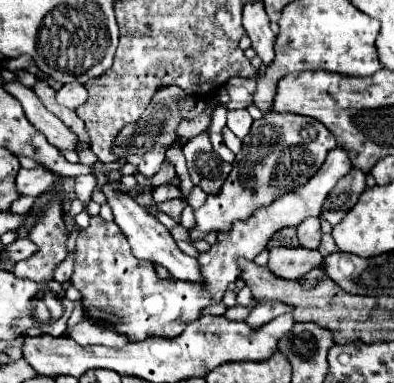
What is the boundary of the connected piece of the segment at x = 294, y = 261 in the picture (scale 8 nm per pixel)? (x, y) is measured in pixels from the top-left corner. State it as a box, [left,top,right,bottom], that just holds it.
[268,246,322,280]

